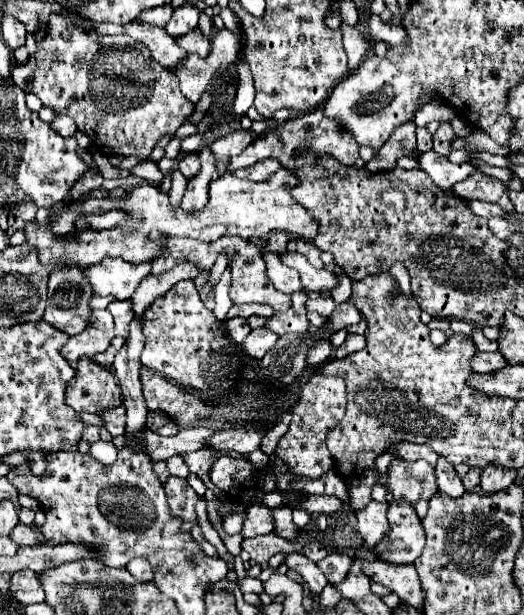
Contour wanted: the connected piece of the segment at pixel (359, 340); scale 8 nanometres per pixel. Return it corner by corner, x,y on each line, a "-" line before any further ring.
348,333
346,341
334,349
334,357
342,359
342,357
348,357
350,353
356,353
360,351
362,347
366,345
366,337
364,335
356,335
356,333

